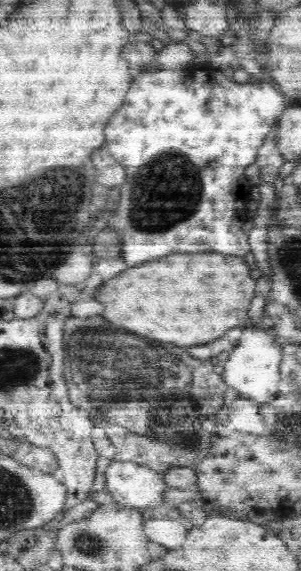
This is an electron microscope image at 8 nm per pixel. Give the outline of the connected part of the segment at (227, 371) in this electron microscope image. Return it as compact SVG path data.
M245 328L238 344L230 350L229 358L223 362L221 380L230 389L236 390L240 397L265 404L273 402L279 395L277 389L280 380L279 362L281 362L282 349L269 336L265 329Z

